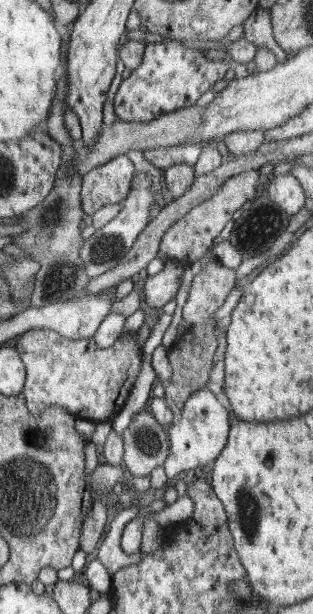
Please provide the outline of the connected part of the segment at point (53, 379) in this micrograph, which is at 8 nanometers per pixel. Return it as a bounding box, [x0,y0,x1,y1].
[16,328,143,421]

